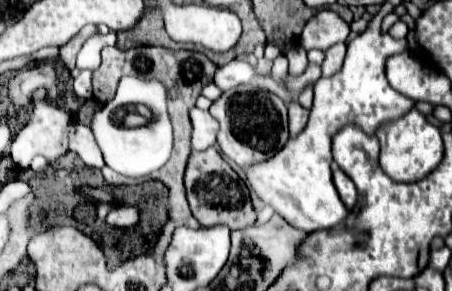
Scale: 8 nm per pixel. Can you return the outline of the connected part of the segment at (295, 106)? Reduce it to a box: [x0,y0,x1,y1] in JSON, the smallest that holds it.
[288,100,310,136]

